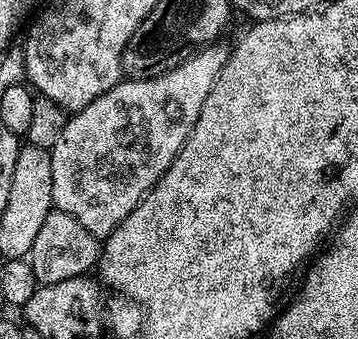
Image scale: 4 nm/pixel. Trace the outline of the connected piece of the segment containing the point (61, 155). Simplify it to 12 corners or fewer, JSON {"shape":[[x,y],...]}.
{"shape":[[229,53],[121,80],[51,150],[53,207],[109,238],[186,144]]}

